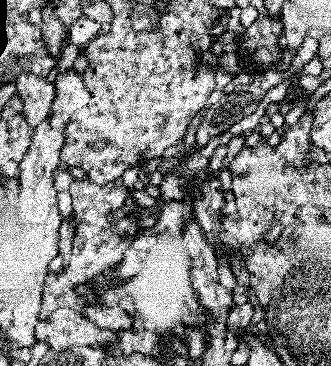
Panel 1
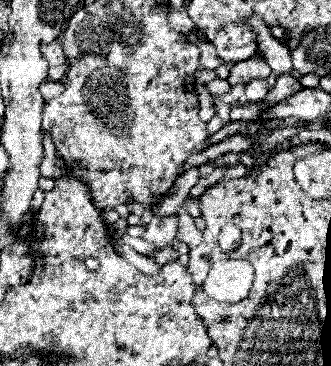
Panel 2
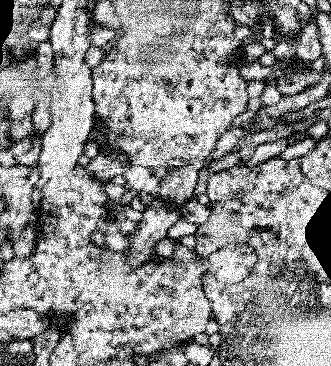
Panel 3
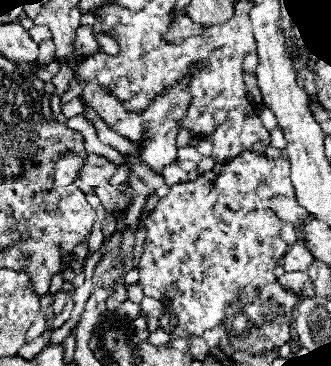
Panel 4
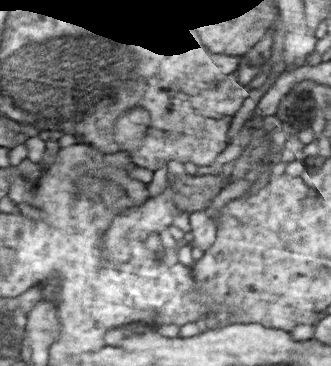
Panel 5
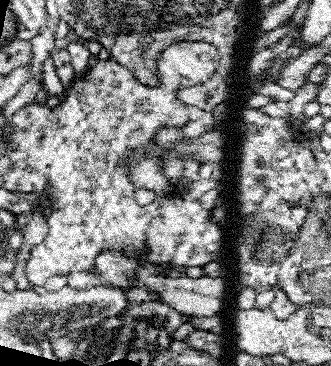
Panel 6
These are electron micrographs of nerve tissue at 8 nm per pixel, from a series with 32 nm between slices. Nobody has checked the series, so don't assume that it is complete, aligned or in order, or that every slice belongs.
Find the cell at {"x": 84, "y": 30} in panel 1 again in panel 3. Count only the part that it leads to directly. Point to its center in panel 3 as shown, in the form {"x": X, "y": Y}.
{"x": 98, "y": 36}

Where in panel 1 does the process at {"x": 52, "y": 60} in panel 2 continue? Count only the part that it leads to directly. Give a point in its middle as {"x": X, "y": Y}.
{"x": 94, "y": 8}

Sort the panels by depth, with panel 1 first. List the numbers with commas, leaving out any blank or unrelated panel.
1, 4, 5, 3, 6, 2

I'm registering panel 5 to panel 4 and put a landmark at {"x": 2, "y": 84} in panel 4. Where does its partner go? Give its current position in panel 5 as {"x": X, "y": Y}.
{"x": 29, "y": 101}

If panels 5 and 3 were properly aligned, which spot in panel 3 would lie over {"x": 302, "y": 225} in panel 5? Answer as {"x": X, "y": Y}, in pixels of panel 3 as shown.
{"x": 198, "y": 74}

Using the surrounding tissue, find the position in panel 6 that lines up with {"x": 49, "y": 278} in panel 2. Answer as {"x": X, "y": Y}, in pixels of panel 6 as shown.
{"x": 114, "y": 233}

